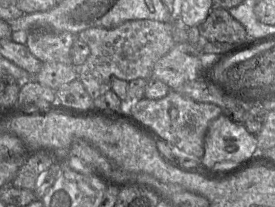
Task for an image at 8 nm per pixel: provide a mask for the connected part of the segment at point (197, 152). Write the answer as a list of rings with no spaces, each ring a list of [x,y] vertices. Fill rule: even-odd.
[[[171,89],[161,99],[143,98],[125,108],[135,118],[150,126],[169,144],[176,155],[190,158],[194,162],[201,162],[204,155],[204,138],[208,127],[214,119],[222,114],[222,109],[215,104],[193,101]]]

